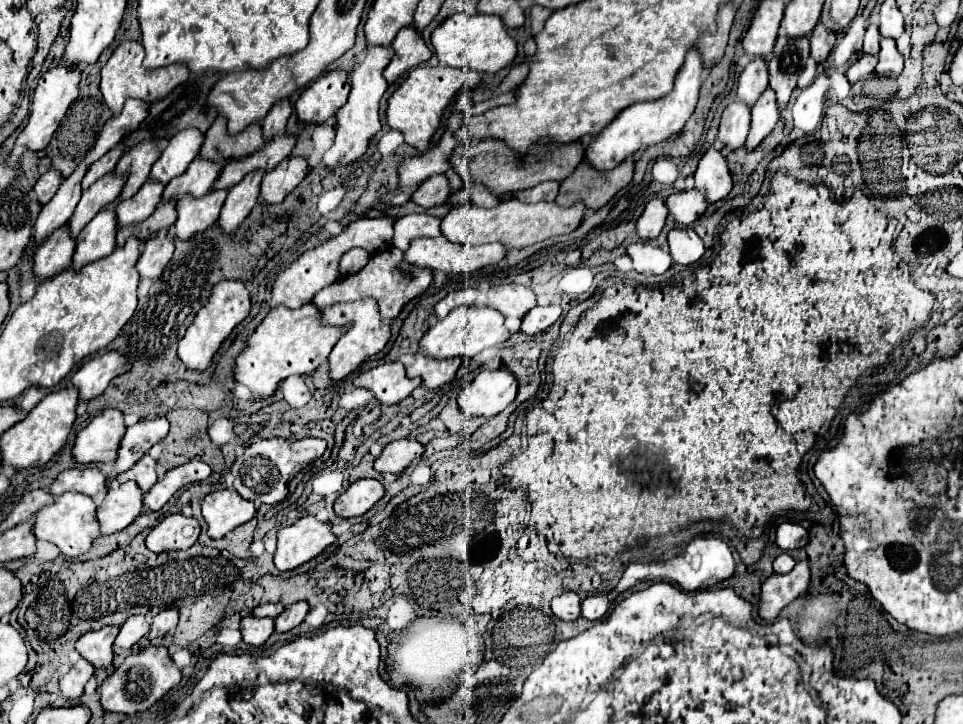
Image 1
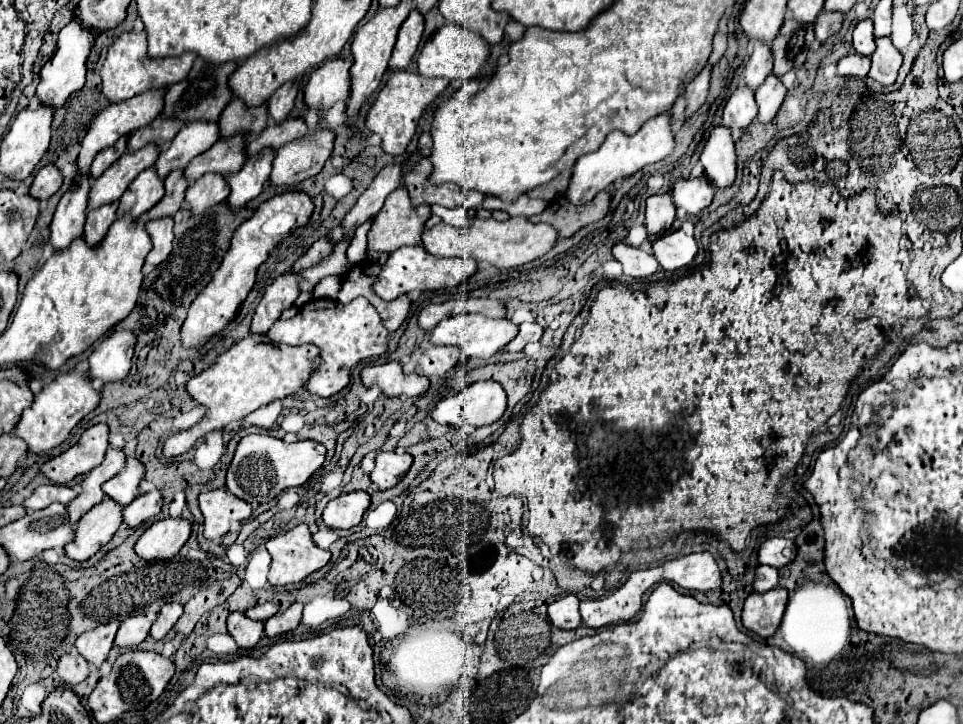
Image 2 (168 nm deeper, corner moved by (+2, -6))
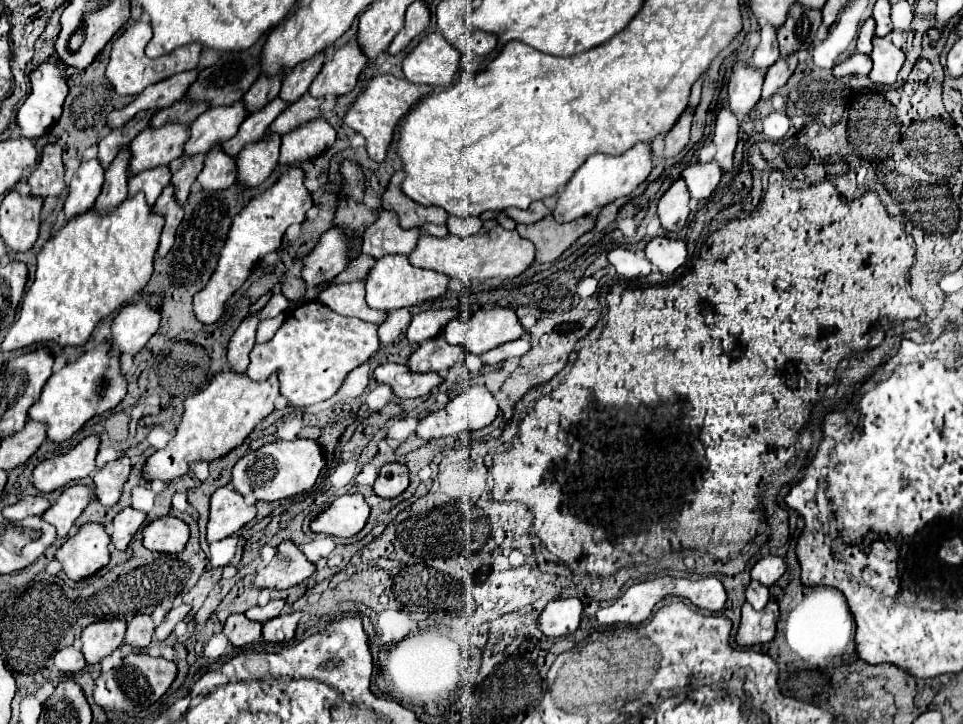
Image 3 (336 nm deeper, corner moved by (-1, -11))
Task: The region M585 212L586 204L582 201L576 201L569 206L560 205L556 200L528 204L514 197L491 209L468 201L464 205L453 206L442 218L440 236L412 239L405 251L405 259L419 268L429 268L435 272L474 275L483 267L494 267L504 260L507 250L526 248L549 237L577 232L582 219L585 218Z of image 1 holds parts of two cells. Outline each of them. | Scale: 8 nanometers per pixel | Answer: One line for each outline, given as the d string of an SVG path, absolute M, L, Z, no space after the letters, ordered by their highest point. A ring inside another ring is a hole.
M514 197L500 202L491 209L468 201L464 205L451 208L451 211L442 218L441 231L449 241L461 245L474 246L500 242L507 247L507 250L513 250L529 247L549 237L577 232L582 219L585 218L585 212L587 212L586 204L582 201L576 201L569 206L560 205L556 200L528 204Z
M444 234L436 237L416 237L410 242L410 246L405 251L405 259L412 262L419 268L429 268L432 271L443 271L445 274L472 273L474 275L478 270L486 266L495 266L499 261L506 257L507 247L500 242L493 242L484 245L467 246L449 241Z

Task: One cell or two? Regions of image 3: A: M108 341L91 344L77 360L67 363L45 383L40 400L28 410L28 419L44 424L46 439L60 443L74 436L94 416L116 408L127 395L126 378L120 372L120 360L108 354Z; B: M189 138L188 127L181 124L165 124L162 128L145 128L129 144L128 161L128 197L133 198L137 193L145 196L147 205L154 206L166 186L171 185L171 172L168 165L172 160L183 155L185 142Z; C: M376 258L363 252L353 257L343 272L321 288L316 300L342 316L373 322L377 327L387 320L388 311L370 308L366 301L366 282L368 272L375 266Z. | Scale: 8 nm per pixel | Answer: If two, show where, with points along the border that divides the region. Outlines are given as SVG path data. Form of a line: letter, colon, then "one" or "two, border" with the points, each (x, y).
A: one
B: two, border (167, 166), (161, 165), (145, 169), (130, 177)
C: two, border (363, 280), (359, 279), (335, 285), (331, 284), (328, 287), (325, 286)

